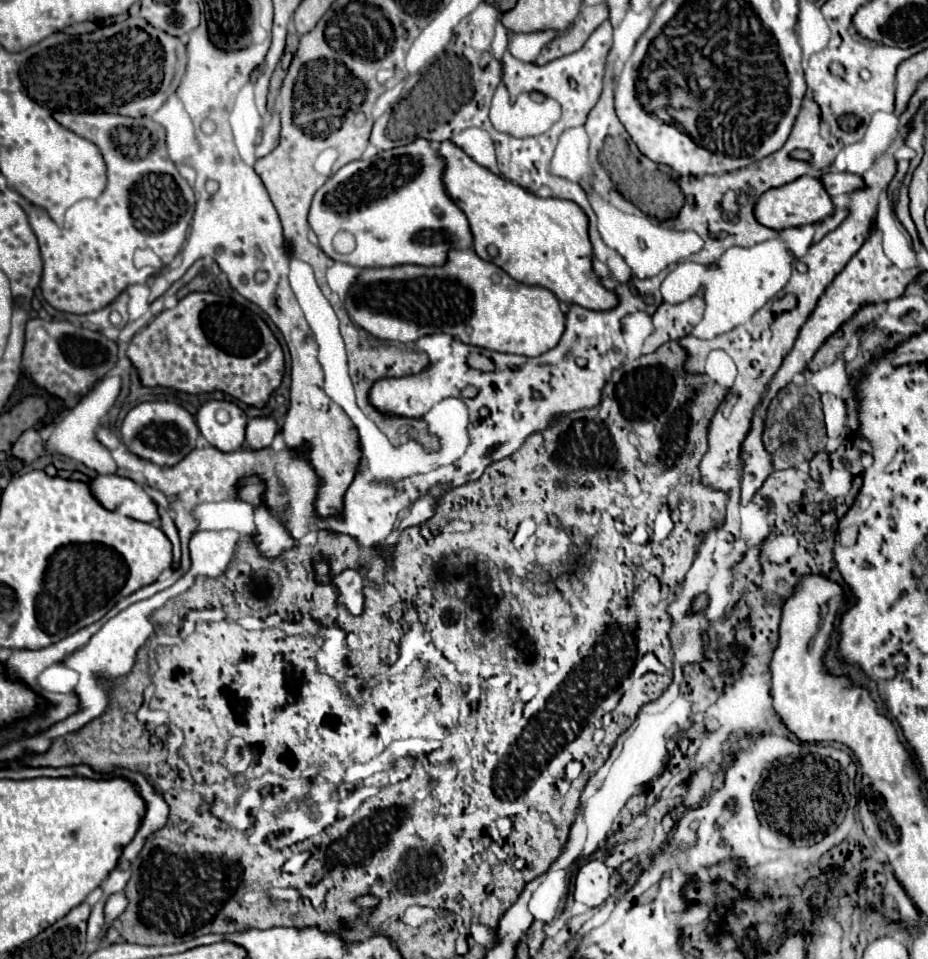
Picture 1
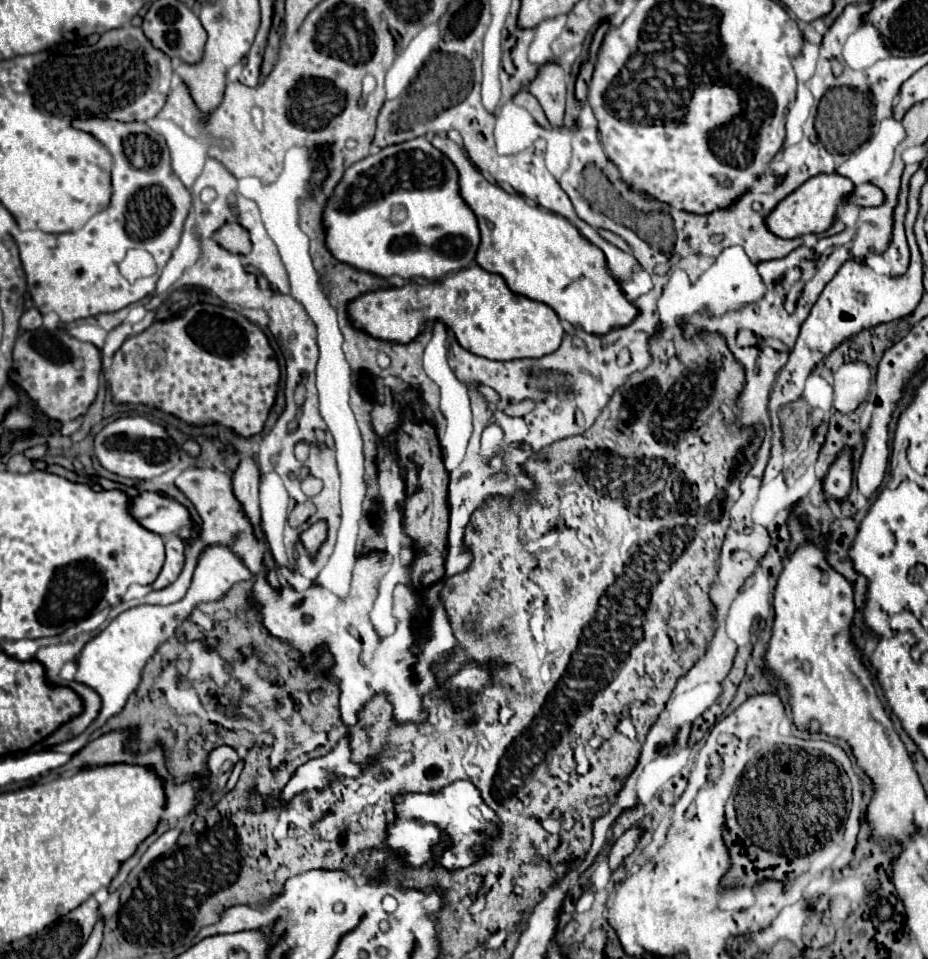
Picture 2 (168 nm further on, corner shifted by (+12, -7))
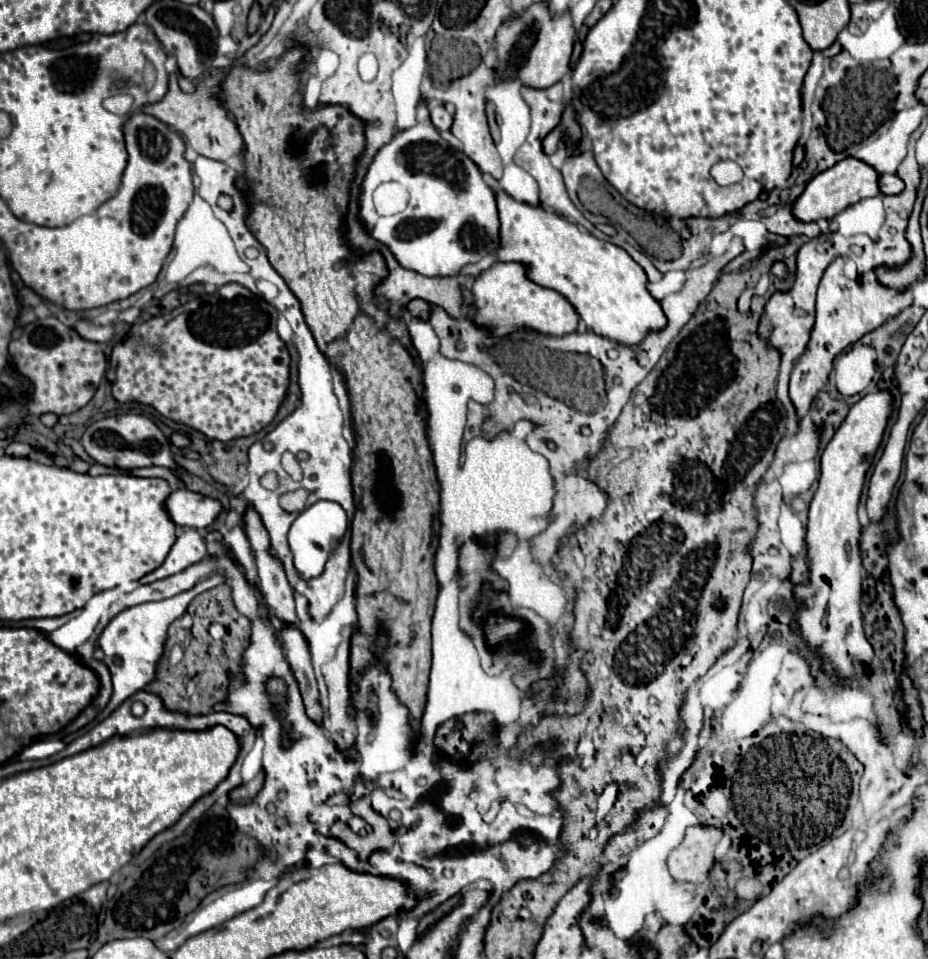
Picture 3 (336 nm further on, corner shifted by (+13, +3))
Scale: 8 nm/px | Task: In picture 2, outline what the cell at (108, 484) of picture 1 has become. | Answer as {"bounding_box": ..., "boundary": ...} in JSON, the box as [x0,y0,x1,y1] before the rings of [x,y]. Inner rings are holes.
{"bounding_box":[130,492,194,536],"boundary":[[[142,492],[140,496],[132,498],[130,510],[144,528],[162,536],[178,534],[180,530],[190,530],[194,526],[190,510],[164,494]]]}

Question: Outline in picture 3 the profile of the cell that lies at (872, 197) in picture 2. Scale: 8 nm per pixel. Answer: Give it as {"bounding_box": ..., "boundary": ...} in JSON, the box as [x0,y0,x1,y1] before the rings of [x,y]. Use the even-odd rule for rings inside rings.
{"bounding_box":[879,174,903,194],"boundary":[[[881,174],[879,176],[879,190],[881,190],[881,194],[899,194],[903,190],[903,182],[895,174]]]}

